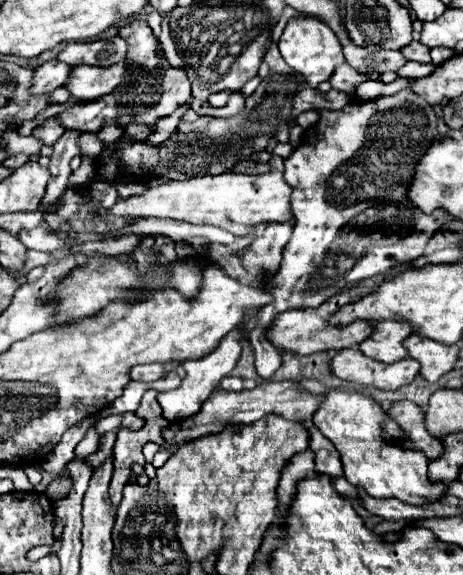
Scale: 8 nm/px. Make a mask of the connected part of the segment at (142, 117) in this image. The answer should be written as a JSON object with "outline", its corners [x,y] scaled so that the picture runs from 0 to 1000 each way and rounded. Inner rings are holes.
{"outline":[[[285,35],[272,45],[255,49],[255,63],[276,73],[276,125],[268,129],[268,139],[259,153],[251,153],[251,163],[216,167],[207,174],[160,181],[156,188],[130,195],[121,205],[143,226],[164,230],[212,230],[220,219],[259,219],[272,226],[276,216],[307,216],[328,219],[346,205],[367,202],[380,188],[410,177],[410,143],[397,125],[397,118],[371,115],[350,87],[341,66],[328,59],[328,49],[315,42],[315,35]]]}

